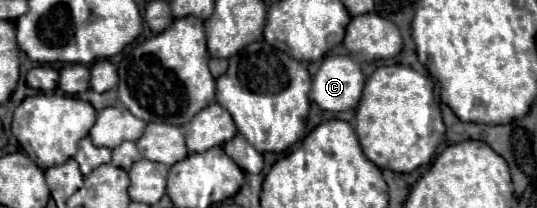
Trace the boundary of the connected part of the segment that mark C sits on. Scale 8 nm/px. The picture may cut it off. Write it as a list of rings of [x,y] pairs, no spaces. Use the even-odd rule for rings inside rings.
[[[328,56],[312,78],[310,98],[328,112],[356,108],[364,88],[360,66],[350,56]]]

